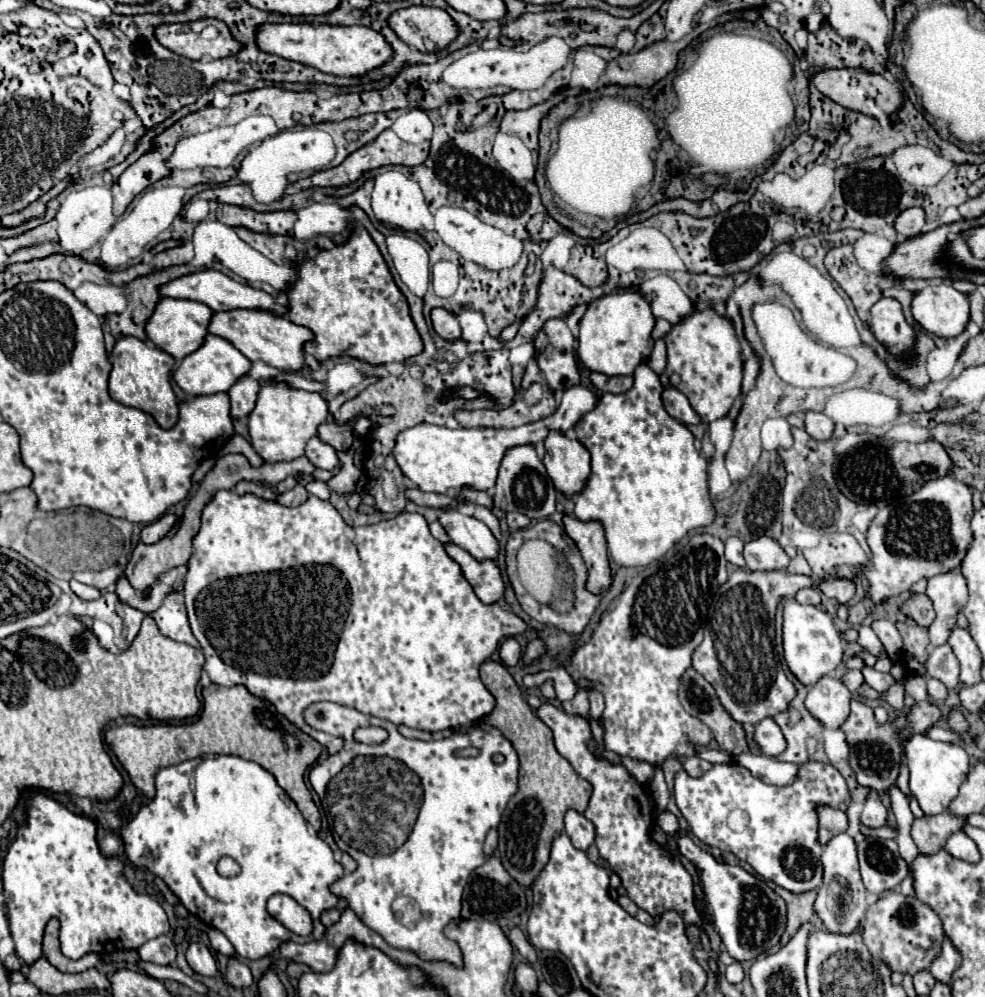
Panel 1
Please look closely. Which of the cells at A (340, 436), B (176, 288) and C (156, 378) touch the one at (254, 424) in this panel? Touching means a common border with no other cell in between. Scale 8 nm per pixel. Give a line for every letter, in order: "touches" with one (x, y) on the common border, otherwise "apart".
A: touches (321, 423)
B: apart
C: apart

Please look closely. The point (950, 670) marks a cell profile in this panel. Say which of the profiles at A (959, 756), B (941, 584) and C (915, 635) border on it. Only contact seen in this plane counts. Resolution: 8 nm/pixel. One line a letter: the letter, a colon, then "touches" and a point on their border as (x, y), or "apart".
A: apart
B: touches (938, 645)
C: touches (926, 655)

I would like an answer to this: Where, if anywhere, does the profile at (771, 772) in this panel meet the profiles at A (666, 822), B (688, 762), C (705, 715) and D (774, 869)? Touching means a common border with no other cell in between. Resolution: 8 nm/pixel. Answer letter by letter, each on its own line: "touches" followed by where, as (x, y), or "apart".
A: apart
B: apart
C: touches (740, 753)
D: touches (762, 779)

